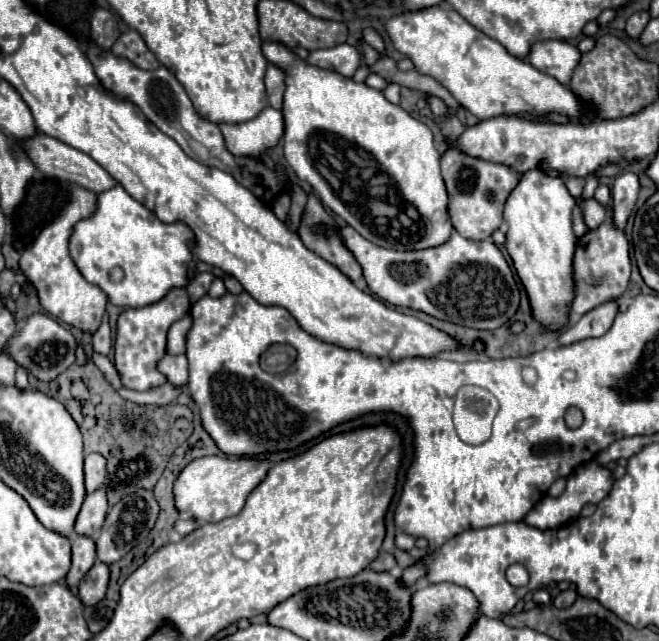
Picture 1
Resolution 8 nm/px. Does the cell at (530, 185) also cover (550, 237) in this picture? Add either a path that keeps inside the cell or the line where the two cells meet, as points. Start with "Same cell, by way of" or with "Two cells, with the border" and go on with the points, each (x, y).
Same cell, by way of (541, 228)

